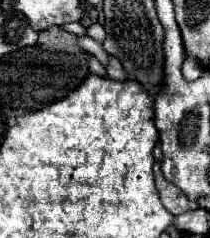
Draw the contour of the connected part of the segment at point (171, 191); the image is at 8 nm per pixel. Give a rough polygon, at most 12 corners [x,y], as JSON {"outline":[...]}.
{"outline":[[160,162],[154,164],[154,176],[164,208],[178,216],[188,210],[184,192],[162,176]]}

